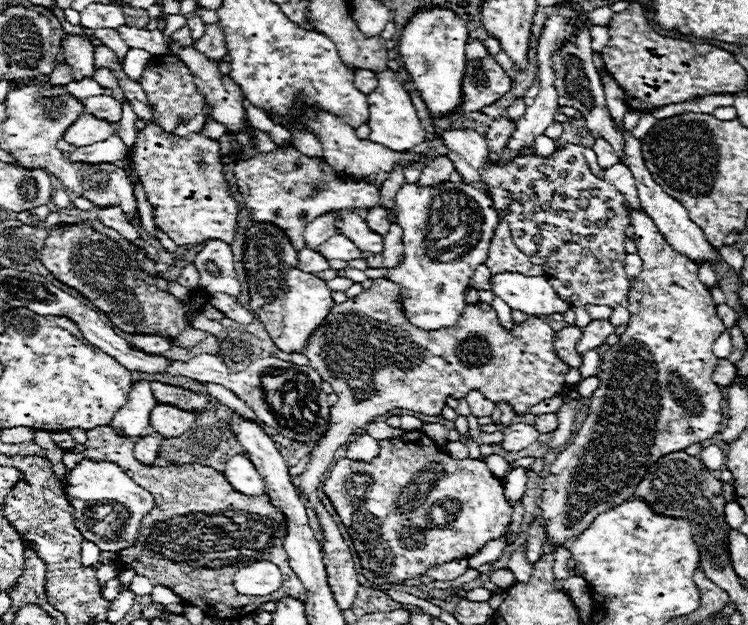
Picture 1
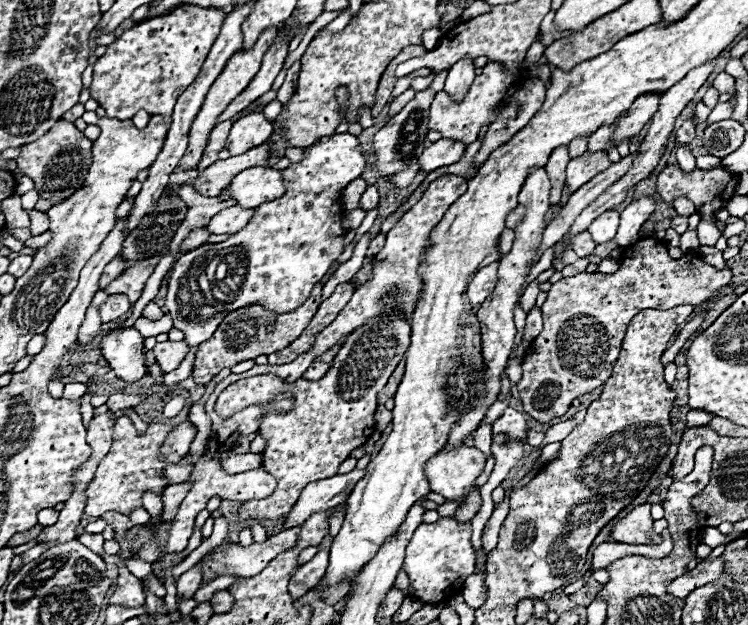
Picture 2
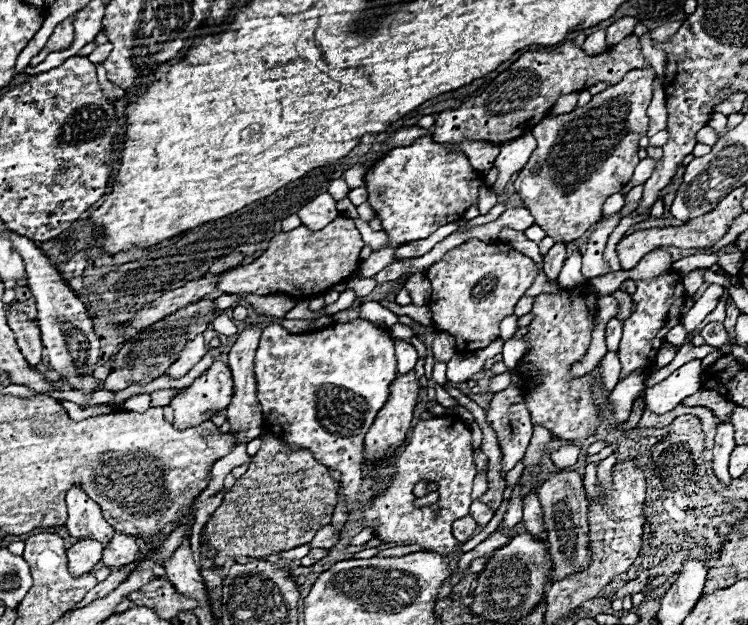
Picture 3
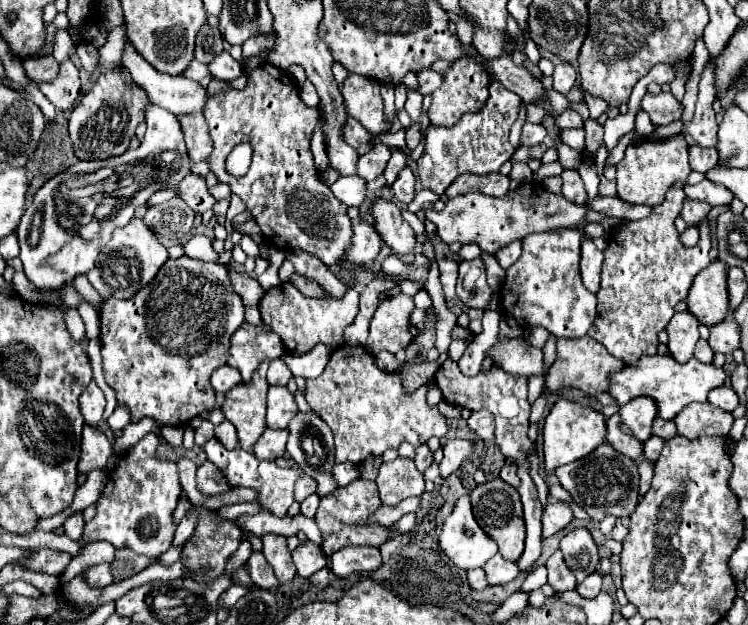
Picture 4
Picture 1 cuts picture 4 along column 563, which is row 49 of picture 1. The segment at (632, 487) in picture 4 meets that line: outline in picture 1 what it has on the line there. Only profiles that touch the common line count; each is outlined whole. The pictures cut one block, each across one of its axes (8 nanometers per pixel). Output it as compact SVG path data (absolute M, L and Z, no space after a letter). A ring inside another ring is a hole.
M478 40L468 42L470 44L466 46L466 74L462 82L464 104L460 116L494 104L512 88L506 70L496 64L494 56L488 54L484 44Z

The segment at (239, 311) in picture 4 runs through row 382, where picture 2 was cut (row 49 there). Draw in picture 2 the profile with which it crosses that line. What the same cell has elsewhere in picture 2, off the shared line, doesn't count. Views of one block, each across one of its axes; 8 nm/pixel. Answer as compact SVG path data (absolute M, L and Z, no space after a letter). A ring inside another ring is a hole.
M182 4L166 16L156 16L124 30L104 56L94 64L92 98L106 110L108 118L130 120L138 110L172 116L176 98L196 80L224 22L224 12Z

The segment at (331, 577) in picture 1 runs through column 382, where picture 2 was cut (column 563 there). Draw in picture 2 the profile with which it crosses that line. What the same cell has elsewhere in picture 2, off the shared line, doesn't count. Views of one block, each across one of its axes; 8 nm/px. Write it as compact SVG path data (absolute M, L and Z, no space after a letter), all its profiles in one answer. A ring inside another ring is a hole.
M642 238L624 250L622 264L616 274L580 272L574 278L562 278L560 282L552 284L552 288L548 290L548 300L542 306L544 330L540 332L540 336L530 344L528 352L524 354L524 362L522 362L524 376L516 384L524 412L528 412L538 422L550 422L554 418L564 416L574 398L588 394L594 388L600 388L610 378L612 366L620 354L620 346L622 346L626 328L628 328L630 320L640 310L644 310L644 308L668 310L668 308L676 308L682 304L700 308L722 286L726 286L730 282L732 282L730 268L716 270L716 268L704 264L696 252L687 252L680 259L674 260L668 256L664 242L660 242L656 238Z

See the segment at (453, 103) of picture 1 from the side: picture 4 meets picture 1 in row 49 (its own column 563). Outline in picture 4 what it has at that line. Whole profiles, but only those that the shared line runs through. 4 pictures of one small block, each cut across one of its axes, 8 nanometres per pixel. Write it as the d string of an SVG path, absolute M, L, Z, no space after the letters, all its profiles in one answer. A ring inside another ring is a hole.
M566 398L558 400L554 404L554 408L550 410L546 422L544 422L544 456L546 456L546 470L554 472L554 468L570 464L586 454L590 454L592 450L596 450L602 442L606 442L606 418L602 412L578 404L578 402L570 402Z

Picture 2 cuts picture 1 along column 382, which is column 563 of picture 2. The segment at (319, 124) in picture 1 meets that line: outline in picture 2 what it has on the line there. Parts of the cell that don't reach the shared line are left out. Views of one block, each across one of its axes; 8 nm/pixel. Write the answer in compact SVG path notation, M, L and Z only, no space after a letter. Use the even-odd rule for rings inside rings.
M560 146L560 148L556 148L556 150L552 152L552 156L550 156L548 164L546 164L546 174L548 174L550 182L552 182L552 194L550 194L552 204L560 202L562 184L564 184L564 180L566 180L566 176L564 176L564 168L566 168L568 160L570 160L570 156L568 156L568 148L566 148L566 146Z

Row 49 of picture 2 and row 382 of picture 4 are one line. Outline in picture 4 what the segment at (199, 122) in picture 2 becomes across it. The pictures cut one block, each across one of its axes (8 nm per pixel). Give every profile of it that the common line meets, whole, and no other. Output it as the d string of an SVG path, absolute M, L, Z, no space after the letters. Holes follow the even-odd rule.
M264 360L252 376L250 384L240 384L226 392L226 400L222 404L224 416L236 426L240 446L246 452L252 452L256 440L266 430L264 408L270 384L266 382L268 360Z

